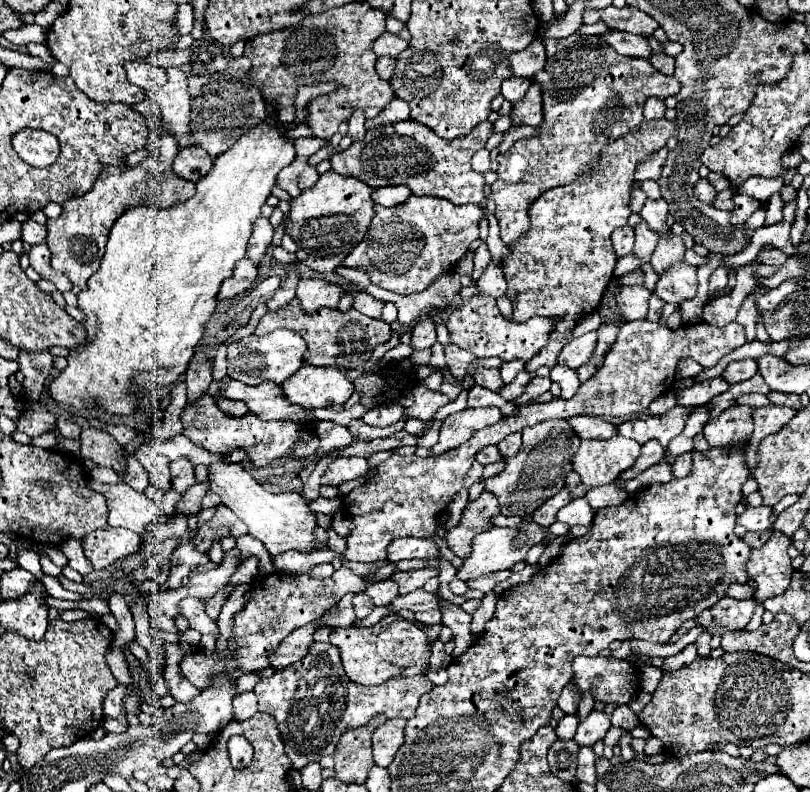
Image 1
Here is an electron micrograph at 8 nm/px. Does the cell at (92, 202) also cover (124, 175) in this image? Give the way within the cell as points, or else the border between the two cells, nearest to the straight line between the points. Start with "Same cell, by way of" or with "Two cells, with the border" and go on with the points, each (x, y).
Same cell, by way of (94, 199)

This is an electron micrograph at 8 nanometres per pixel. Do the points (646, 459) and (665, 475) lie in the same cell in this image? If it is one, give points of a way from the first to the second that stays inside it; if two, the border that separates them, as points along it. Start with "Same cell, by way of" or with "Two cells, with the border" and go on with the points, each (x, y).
Two cells, with the border (624, 482), (638, 476), (647, 468), (658, 464), (664, 459)

